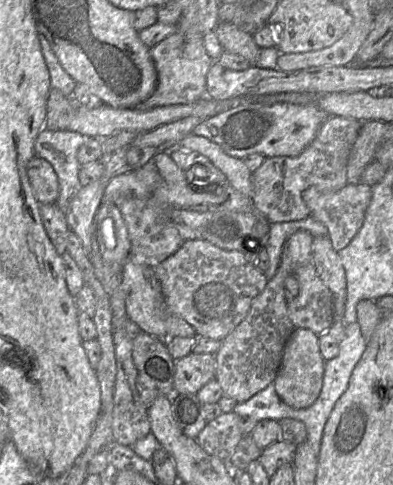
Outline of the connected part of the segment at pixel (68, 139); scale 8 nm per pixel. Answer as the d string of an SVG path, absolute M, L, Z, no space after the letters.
M43 128L34 143L35 156L48 161L57 175L59 195L56 203L64 213L82 187L77 152L88 138L74 131Z

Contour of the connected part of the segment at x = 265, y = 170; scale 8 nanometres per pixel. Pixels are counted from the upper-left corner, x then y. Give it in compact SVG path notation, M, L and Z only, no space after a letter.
M331 115L319 127L312 142L297 156L266 157L261 166L252 172L253 207L256 212L265 217L269 223L290 222L302 220L309 216L302 193L315 186L322 192L335 192L345 187L347 179L347 162L353 144L358 136L362 122L353 118Z

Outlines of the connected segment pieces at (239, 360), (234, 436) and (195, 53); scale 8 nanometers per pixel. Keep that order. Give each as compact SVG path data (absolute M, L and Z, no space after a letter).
M298 230L286 240L280 265L264 290L253 300L246 318L223 340L216 357L216 376L223 394L245 402L273 383L279 371L284 347L295 329L288 314L284 281L295 270L311 262L313 236Z
M234 412L222 413L207 422L195 440L206 453L228 463L244 436L240 428L241 420Z
M180 21L177 25L178 28L175 33L150 48L150 55L157 71L157 85L154 92L146 100L135 107L137 109L152 109L174 104L190 104L205 96L206 76L209 68L215 61L211 59L204 48L204 36L197 33L192 26L190 26L184 34L181 31Z

